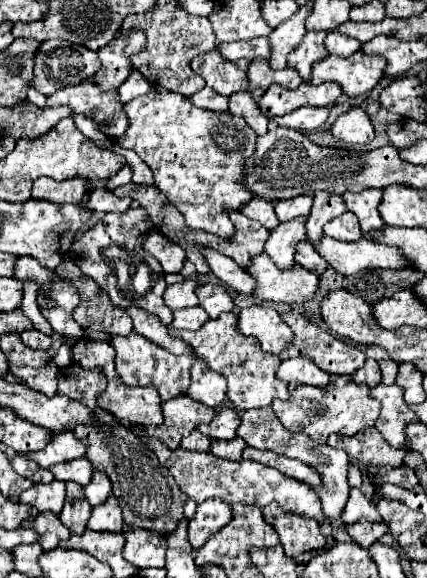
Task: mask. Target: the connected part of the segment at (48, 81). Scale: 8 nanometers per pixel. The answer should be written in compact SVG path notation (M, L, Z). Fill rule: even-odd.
M46 40L36 50L34 78L32 78L32 84L30 86L36 88L38 92L50 96L50 94L54 94L60 88L76 86L82 80L92 78L98 68L100 68L100 60L98 60L96 52L92 52L90 48L86 48L82 44L72 44L68 40Z

